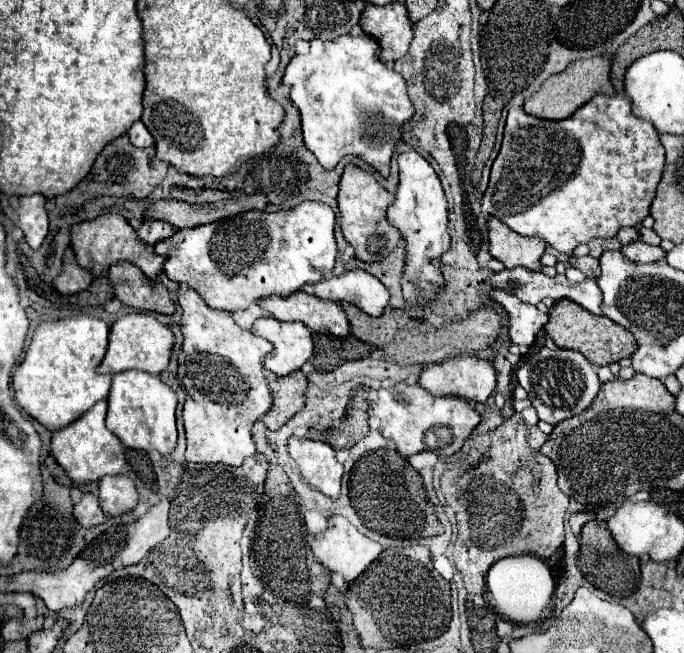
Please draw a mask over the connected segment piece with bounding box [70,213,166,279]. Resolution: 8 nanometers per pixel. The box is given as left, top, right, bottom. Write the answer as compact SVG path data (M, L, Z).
M106 213L92 221L82 221L78 225L72 225L70 235L72 235L72 247L74 247L78 263L84 269L90 269L92 275L96 275L96 277L100 275L100 271L104 267L110 267L118 261L128 261L128 263L134 263L136 267L140 267L148 279L154 279L162 271L164 261L166 261L162 255L154 253L154 249L150 245L142 243L136 237L136 231L130 227L130 223L118 213Z

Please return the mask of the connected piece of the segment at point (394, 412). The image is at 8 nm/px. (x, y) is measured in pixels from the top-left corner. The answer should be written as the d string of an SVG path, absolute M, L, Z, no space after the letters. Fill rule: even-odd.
M396 383L394 387L380 389L372 411L380 419L380 431L394 441L394 447L402 457L410 457L420 451L432 451L444 457L454 455L470 431L480 423L480 415L466 399L454 395L434 397L420 385L408 383Z

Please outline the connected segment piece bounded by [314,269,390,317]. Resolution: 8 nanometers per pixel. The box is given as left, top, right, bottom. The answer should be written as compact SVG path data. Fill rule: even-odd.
M352 269L338 277L318 281L314 285L314 295L336 303L354 303L372 317L380 317L390 301L388 287L380 285L380 281L376 281L376 277L368 275L364 269Z

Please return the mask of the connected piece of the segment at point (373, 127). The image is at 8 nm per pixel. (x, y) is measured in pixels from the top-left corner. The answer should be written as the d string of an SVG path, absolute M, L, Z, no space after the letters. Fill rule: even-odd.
M368 35L358 37L338 37L334 41L310 41L310 51L306 55L296 55L286 67L284 85L292 85L290 99L298 107L302 117L302 135L306 147L316 155L324 169L336 167L338 159L344 155L358 155L368 165L372 165L382 177L390 173L390 157L396 141L400 139L402 125L414 115L414 107L406 93L406 81L394 69L388 69L378 59L378 43Z

